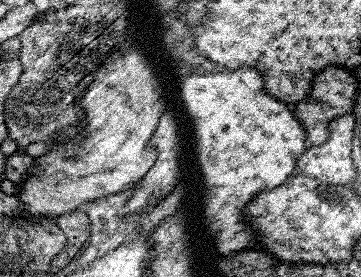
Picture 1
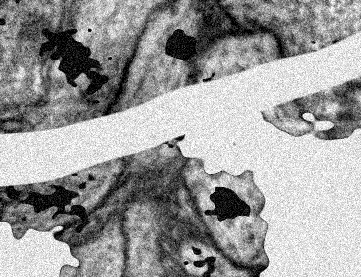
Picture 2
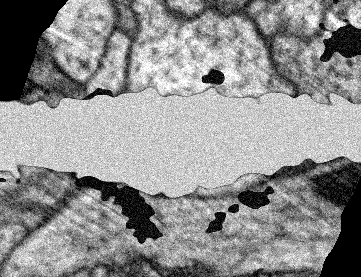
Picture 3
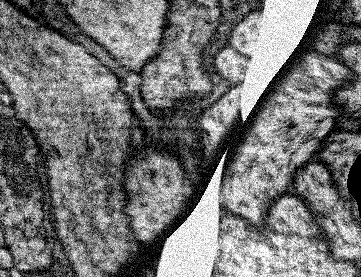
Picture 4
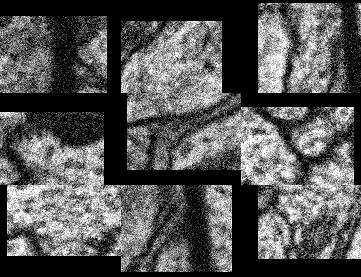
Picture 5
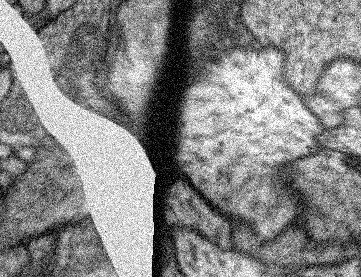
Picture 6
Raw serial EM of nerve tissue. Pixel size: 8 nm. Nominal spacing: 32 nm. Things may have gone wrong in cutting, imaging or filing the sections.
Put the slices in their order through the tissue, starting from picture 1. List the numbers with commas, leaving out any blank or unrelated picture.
1, 6, 3, 2, 4, 5

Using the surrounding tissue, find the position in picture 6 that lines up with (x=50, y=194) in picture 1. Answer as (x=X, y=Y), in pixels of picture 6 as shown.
(x=33, y=207)

